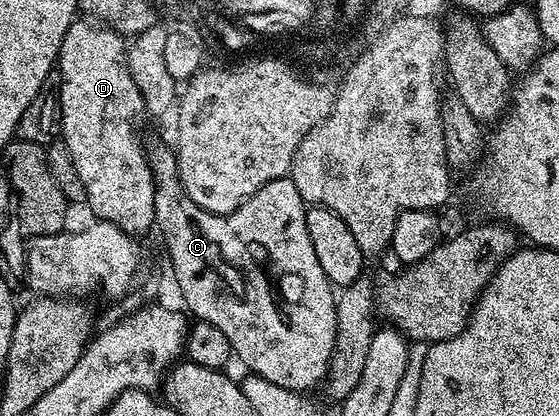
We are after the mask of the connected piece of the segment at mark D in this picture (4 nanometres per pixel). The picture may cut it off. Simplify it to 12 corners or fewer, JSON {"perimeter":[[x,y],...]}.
{"perimeter":[[76,20],[61,141],[96,219],[140,236],[155,181],[124,35]]}

